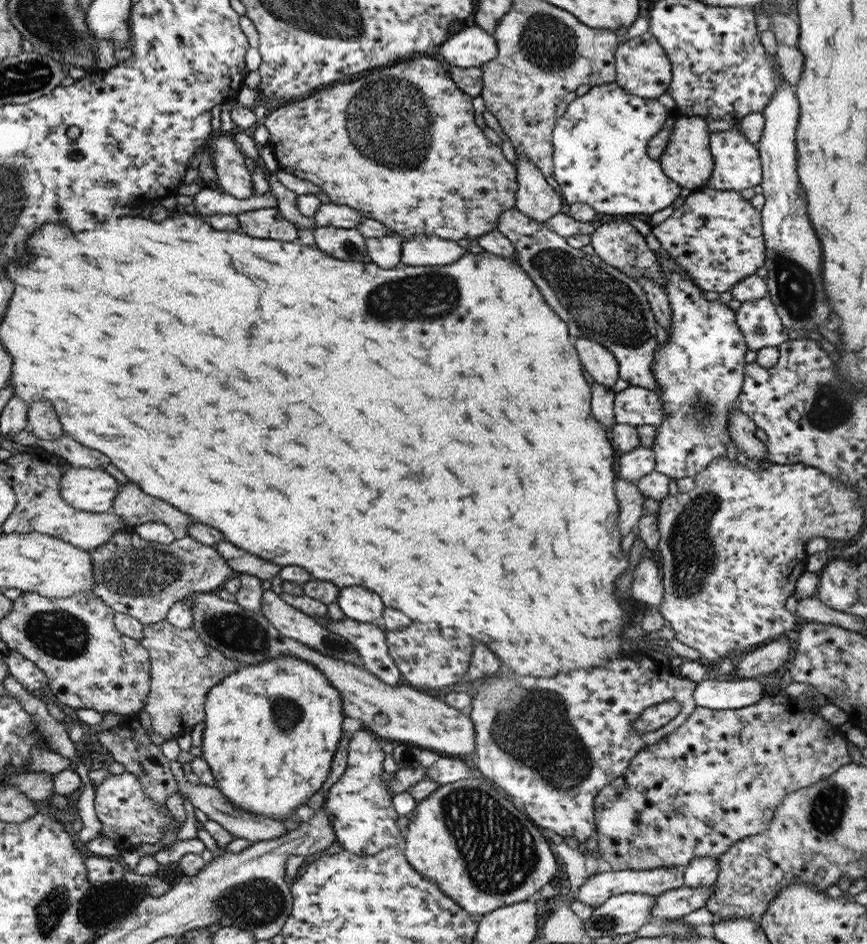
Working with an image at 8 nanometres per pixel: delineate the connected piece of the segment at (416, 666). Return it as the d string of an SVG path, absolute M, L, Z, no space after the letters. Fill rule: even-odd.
M411 624L402 630L394 630L386 632L386 644L388 644L388 653L394 660L398 671L404 676L404 680L408 684L412 685L412 688L420 690L430 689L444 689L451 684L458 684L465 679L466 672L471 664L471 656L473 654L474 646L473 640L470 640L466 634L456 634L451 632L448 628L447 632L443 629L440 630L440 636L438 636L438 630L432 630L428 626L420 626L420 624Z

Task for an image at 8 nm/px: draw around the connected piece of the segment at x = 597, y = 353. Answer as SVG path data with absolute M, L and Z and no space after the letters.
M580 338L576 342L576 350L584 370L592 376L594 381L612 388L619 378L617 358L606 347L587 338Z

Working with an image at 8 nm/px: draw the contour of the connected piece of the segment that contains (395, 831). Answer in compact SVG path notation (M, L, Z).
M366 728L354 731L342 778L323 792L325 797L322 807L324 814L330 817L330 822L335 826L336 841L341 848L358 856L379 853L384 847L396 847L403 837L398 827L398 812L392 806L394 794L389 792L387 782L382 779L385 755L377 735Z

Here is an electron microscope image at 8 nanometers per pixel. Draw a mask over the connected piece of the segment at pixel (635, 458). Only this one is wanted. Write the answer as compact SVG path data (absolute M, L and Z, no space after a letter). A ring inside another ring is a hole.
M639 447L618 455L616 467L617 478L637 482L654 471L654 451L651 448Z

